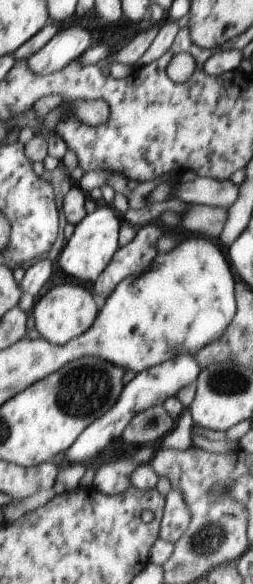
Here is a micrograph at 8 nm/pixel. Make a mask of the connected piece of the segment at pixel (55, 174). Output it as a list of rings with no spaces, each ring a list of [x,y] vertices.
[[[60,162],[58,167],[56,167],[53,171],[44,171],[44,178],[47,181],[50,181],[55,185],[56,191],[56,209],[60,207],[60,217],[62,217],[62,225],[60,225],[60,235],[58,238],[60,239],[57,242],[57,245],[54,247],[54,250],[50,253],[42,253],[40,257],[36,257],[34,261],[24,261],[24,263],[20,263],[17,266],[22,267],[24,271],[26,271],[31,266],[35,265],[38,261],[43,261],[47,259],[49,256],[51,258],[57,257],[57,254],[63,247],[64,238],[65,238],[65,226],[68,224],[64,211],[63,211],[63,201],[66,198],[66,195],[72,191],[72,189],[76,186],[74,179],[72,179],[70,173],[68,173],[68,169],[64,167],[64,163]]]

